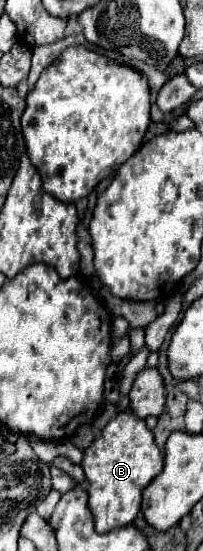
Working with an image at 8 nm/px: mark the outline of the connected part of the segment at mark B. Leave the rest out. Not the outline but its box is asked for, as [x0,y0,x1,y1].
[82,412,164,534]

